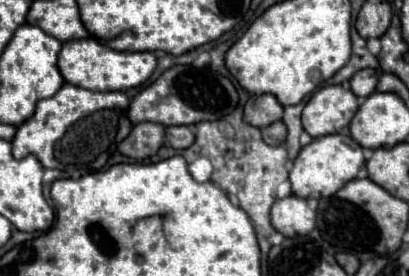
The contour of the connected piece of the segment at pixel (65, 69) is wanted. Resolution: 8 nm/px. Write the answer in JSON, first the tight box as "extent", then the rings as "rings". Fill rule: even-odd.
{"extent":[59,39,157,91],"rings":[[[79,39],[63,45],[59,53],[59,69],[67,83],[89,89],[89,91],[127,91],[143,85],[157,67],[157,59],[151,51],[125,53],[105,47],[97,39]]]}

